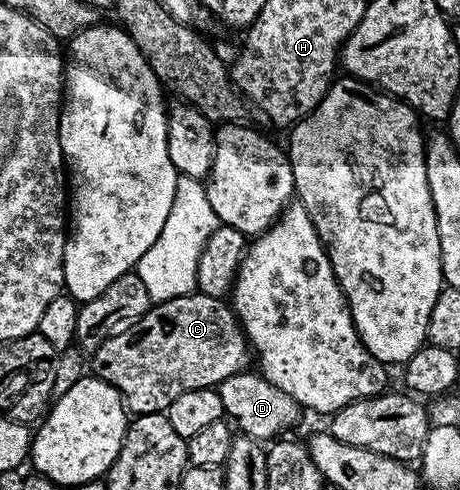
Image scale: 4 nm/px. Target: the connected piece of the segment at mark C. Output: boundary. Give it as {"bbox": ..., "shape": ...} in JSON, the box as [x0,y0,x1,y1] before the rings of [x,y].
{"bbox":[91,292,251,414],"shape":[[[199,292],[188,293],[170,301],[154,304],[127,331],[119,331],[119,335],[111,335],[103,347],[91,354],[91,373],[115,387],[121,393],[126,410],[130,414],[165,413],[187,391],[196,389],[212,389],[233,373],[240,373],[251,361],[251,346],[245,340],[245,332],[237,322],[232,308],[222,298],[203,295]]]}

